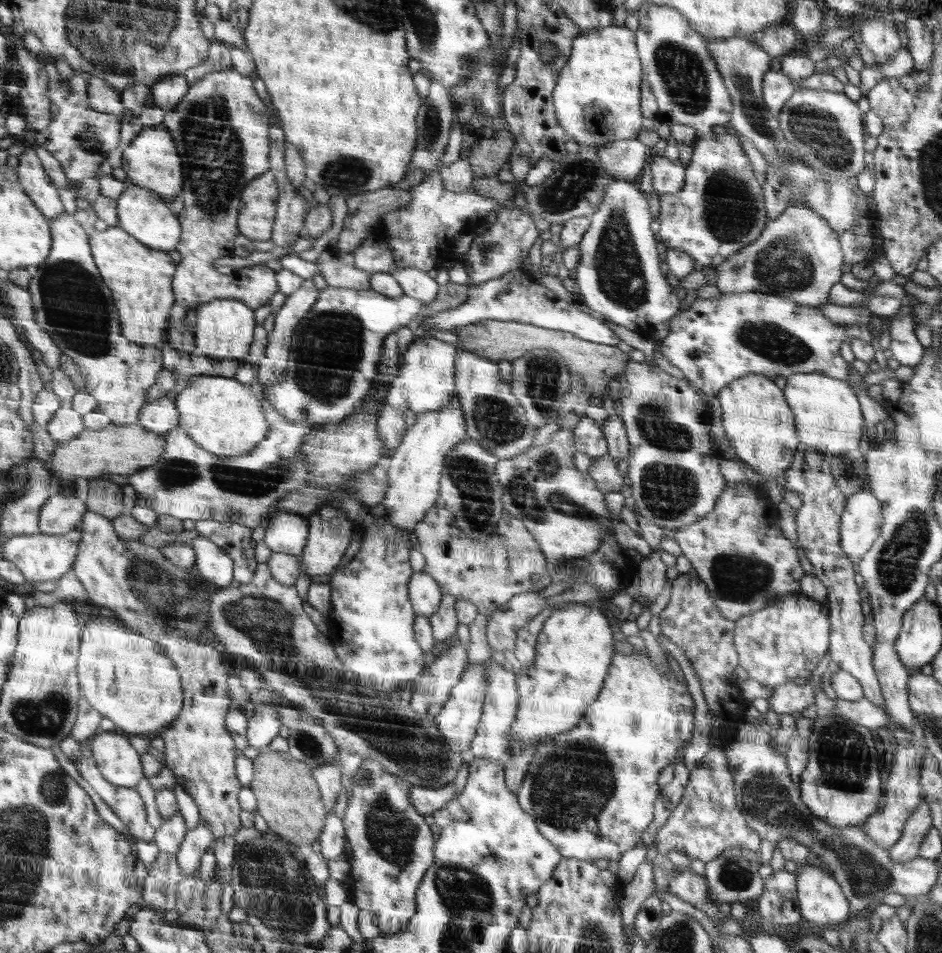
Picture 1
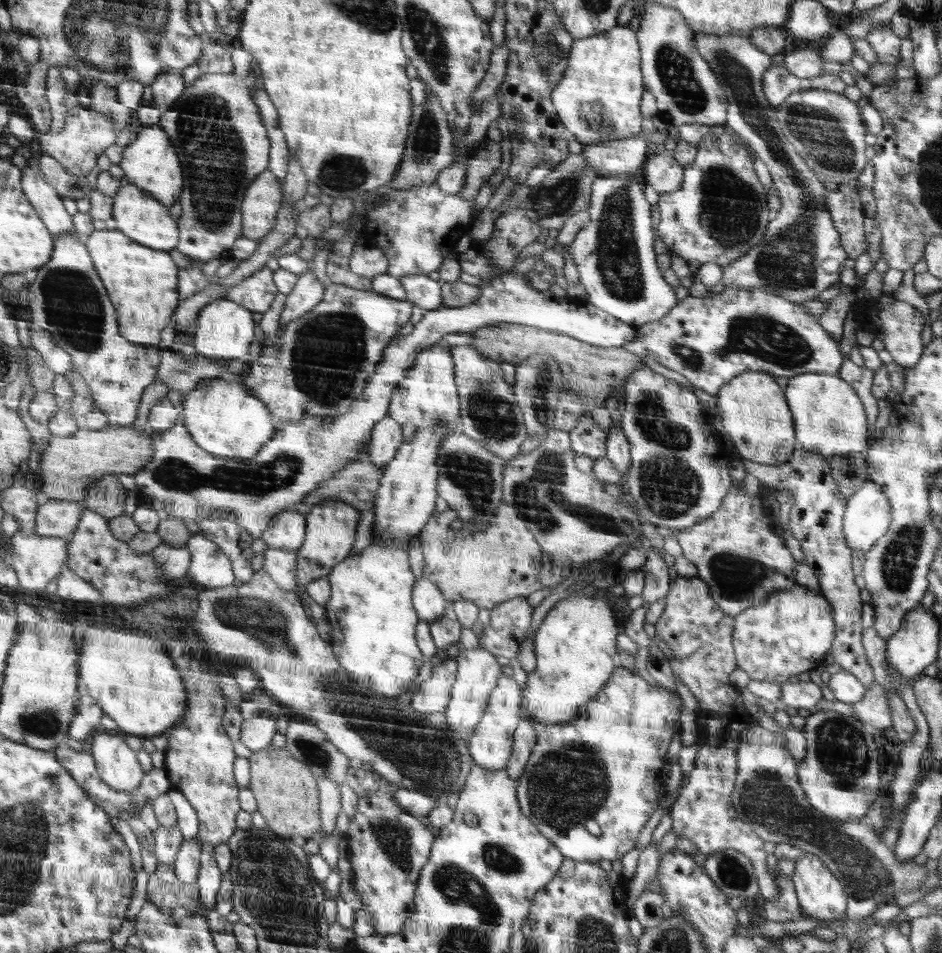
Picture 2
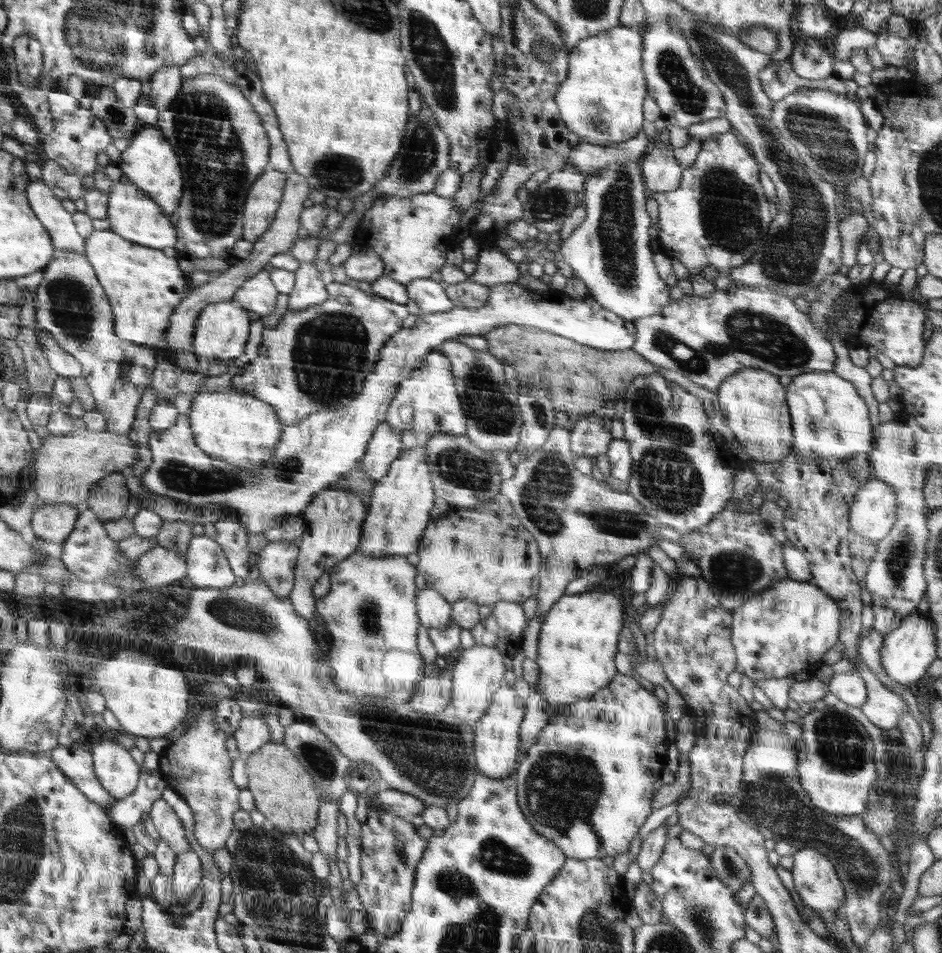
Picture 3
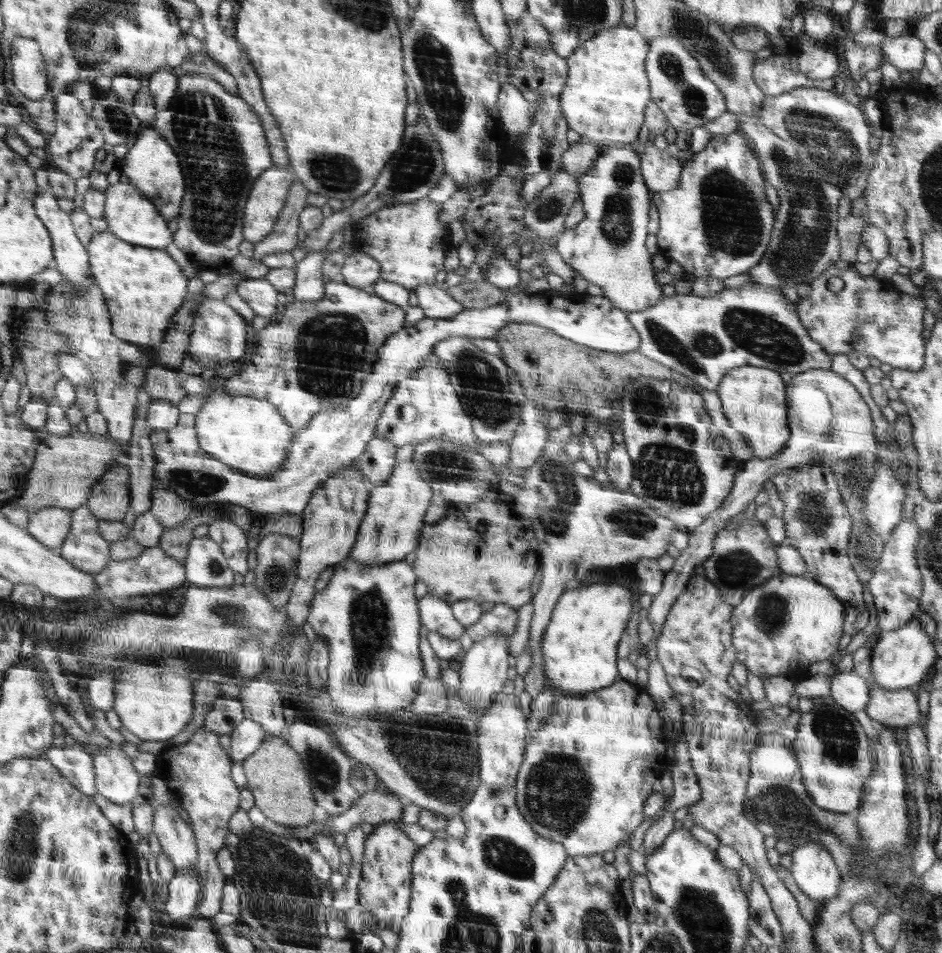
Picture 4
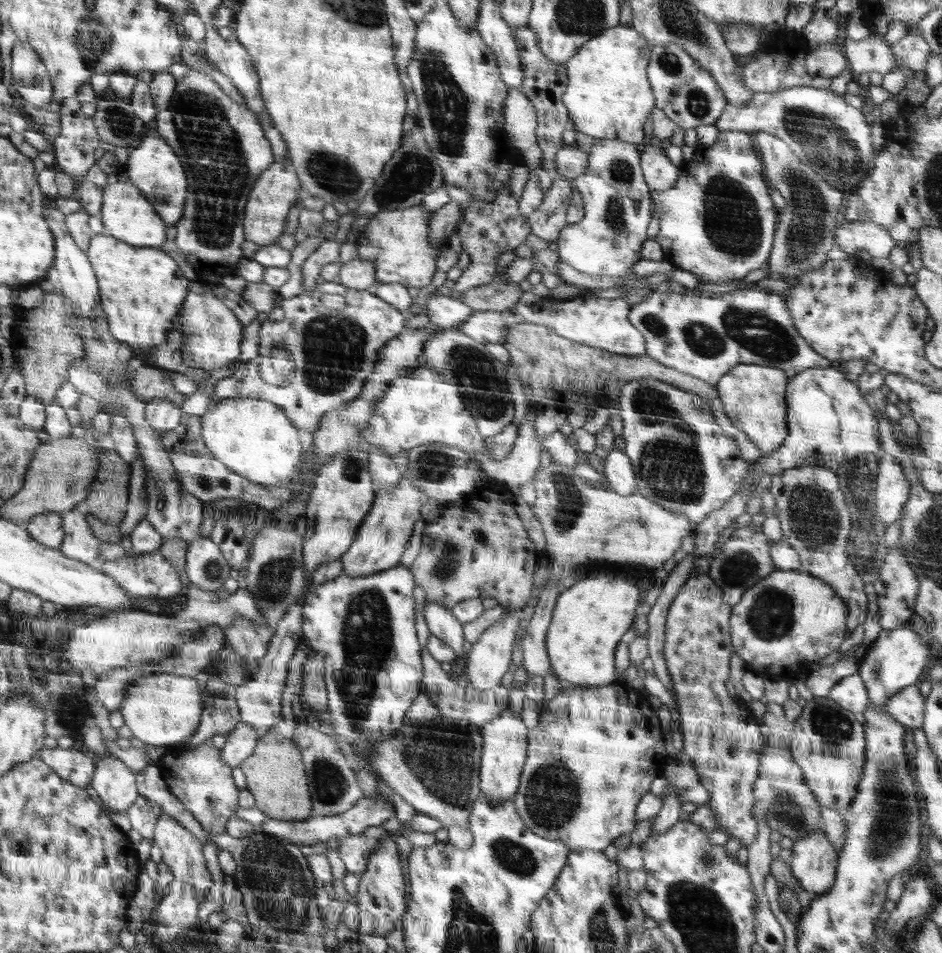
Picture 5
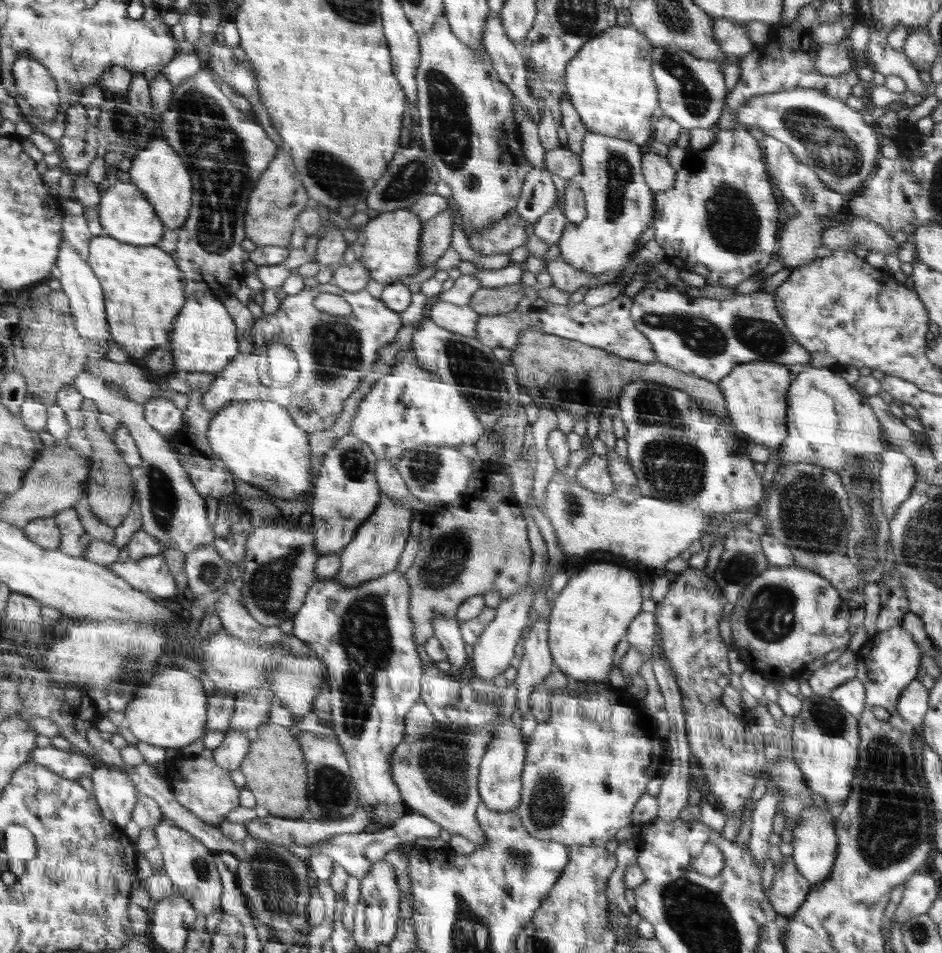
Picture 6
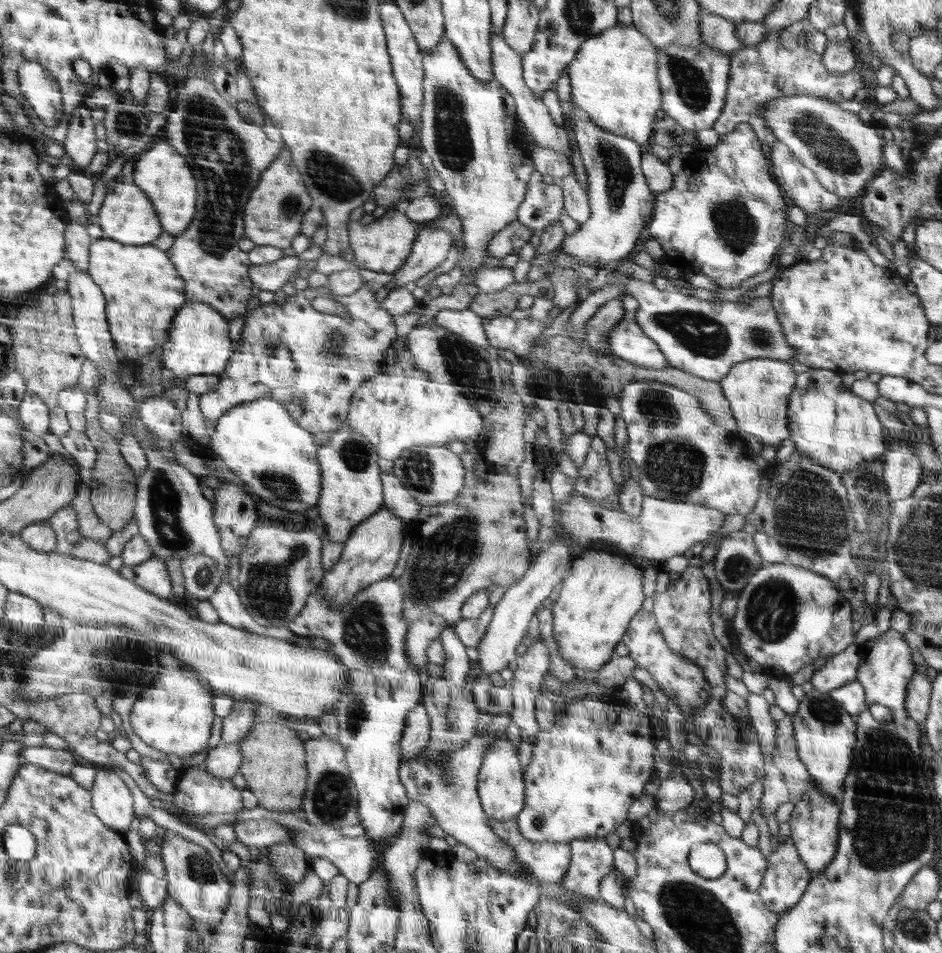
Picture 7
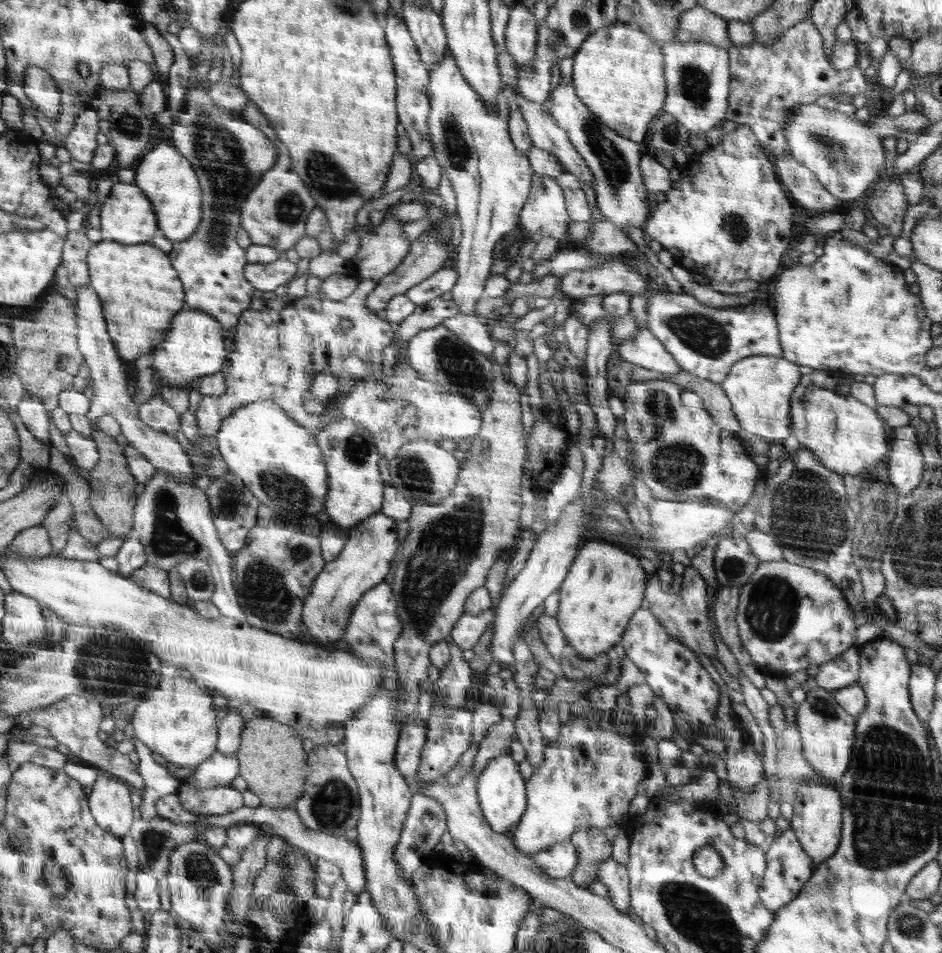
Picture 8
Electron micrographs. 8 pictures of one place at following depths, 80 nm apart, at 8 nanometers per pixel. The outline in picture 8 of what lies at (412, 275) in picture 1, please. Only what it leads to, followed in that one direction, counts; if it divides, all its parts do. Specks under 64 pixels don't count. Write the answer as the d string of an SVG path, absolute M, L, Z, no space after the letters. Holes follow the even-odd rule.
M455 314L452 318L446 318L441 322L449 328L460 340L463 340L474 350L492 358L496 341L488 333L488 328L478 321L477 315Z

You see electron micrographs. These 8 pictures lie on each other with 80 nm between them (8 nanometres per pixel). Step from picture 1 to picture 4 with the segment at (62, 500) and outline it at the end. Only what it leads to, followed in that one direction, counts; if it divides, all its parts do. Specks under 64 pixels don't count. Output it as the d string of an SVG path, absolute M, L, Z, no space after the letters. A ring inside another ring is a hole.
M62 508L38 510L28 518L27 531L50 549L60 547L69 537L69 531L72 529L70 512Z

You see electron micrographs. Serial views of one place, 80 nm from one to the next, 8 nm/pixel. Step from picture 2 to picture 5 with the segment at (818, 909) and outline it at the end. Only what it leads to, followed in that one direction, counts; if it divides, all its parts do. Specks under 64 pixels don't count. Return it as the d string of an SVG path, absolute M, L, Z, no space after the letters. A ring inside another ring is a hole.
M815 830L806 838L794 842L791 850L792 856L788 865L801 888L816 895L829 892L835 881L839 854L833 849L828 837L821 830Z

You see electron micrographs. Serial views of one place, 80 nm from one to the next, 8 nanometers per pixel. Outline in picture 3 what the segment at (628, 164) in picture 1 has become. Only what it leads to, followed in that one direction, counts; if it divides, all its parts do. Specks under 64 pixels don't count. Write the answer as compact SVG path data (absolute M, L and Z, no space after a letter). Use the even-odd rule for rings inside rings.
M644 131L629 141L608 146L581 141L570 150L568 163L574 163L580 172L590 175L609 166L623 166L627 162L641 161L648 143L649 139Z

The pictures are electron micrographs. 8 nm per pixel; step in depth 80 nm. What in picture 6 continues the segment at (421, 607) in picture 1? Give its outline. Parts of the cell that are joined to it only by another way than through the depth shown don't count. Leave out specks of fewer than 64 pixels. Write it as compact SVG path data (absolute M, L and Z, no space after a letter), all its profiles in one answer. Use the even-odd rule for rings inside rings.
M442 615L433 622L434 637L441 642L442 648L446 651L447 660L452 664L451 674L460 670L467 664L467 654L465 651L465 642L460 634L460 623L455 618L448 618Z

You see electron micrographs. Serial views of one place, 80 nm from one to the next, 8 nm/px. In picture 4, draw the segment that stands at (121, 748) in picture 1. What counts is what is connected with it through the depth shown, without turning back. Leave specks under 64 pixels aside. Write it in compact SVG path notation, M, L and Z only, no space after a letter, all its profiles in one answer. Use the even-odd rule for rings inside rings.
M119 746L100 750L94 756L97 792L116 804L133 801L141 781L132 765L133 762Z

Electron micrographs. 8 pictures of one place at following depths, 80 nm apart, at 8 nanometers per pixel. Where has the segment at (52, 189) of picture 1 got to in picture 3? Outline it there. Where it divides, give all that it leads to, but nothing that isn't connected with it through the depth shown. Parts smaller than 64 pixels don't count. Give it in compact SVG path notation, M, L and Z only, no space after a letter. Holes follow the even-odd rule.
M30 179L28 199L33 211L52 235L57 258L62 251L85 252L85 238L78 234L71 214L62 207L61 199L54 196L44 181Z

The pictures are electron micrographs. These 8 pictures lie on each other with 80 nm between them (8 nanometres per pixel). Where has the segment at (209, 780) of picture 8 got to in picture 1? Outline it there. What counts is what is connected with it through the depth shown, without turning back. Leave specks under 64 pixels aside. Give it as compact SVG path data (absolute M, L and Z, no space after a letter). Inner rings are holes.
M254 705L254 715L247 720L247 739L250 746L265 750L271 740L278 736L280 715L271 705Z

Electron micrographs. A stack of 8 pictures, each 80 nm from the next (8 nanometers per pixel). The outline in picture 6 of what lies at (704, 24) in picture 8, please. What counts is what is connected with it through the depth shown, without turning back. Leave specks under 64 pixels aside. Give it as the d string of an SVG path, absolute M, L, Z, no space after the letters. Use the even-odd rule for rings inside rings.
M718 18L713 20L713 34L722 54L729 59L742 57L750 53L755 46L746 34L745 24L742 23Z

